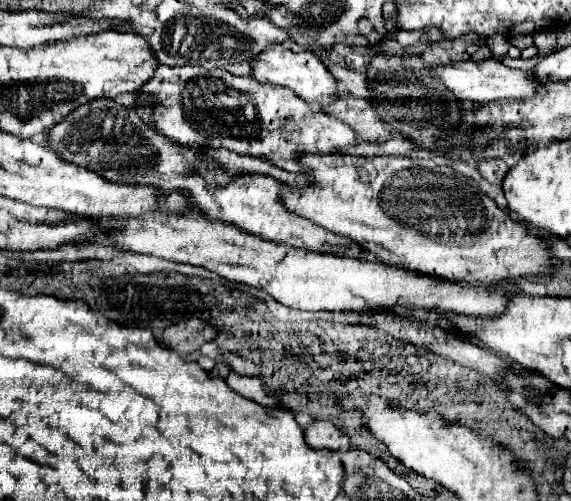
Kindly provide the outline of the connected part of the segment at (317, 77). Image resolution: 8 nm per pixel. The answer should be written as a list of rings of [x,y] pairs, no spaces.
[[[272,44],[264,48],[256,58],[252,58],[252,76],[258,82],[286,86],[294,90],[296,96],[304,98],[308,104],[314,104],[314,106],[330,106],[336,98],[336,80],[332,78],[330,70],[320,62],[320,58],[310,50],[290,52],[280,44]]]

